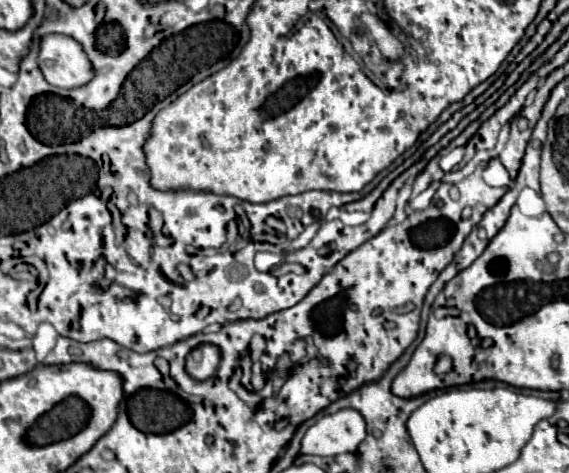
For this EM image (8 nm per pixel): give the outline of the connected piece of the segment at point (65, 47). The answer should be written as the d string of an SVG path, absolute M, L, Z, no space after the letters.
M66 35L42 37L38 65L44 79L62 89L82 87L94 77L92 63L82 45Z

